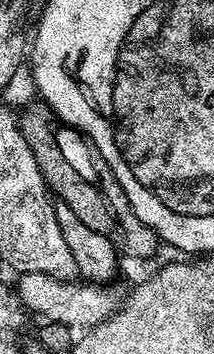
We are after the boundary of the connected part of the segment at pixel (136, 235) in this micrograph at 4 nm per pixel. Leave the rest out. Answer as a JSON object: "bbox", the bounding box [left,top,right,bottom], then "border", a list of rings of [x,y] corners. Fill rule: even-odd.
{"bbox":[19,101,159,259],"border":[[[34,101],[20,112],[19,126],[21,136],[27,141],[27,145],[31,145],[31,153],[37,162],[37,168],[41,171],[45,183],[50,192],[60,202],[66,203],[68,207],[75,212],[75,217],[79,217],[79,221],[83,221],[83,225],[87,225],[90,229],[95,229],[95,233],[103,233],[103,237],[107,237],[113,242],[113,247],[122,256],[130,255],[133,259],[145,259],[148,255],[153,255],[159,248],[159,240],[150,227],[143,225],[143,221],[139,221],[139,217],[135,217],[135,209],[127,201],[127,197],[118,193],[116,190],[103,191],[100,188],[101,179],[97,175],[94,163],[91,161],[93,153],[91,144],[75,127],[68,127],[65,123],[57,118],[57,114],[50,107],[46,107],[44,102]]]}

